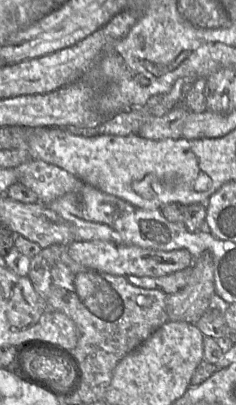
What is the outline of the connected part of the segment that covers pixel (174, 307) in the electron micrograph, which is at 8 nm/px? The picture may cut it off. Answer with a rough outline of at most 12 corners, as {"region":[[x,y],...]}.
{"region":[[213,259],[194,261],[168,295],[169,321],[195,325],[217,303]]}

